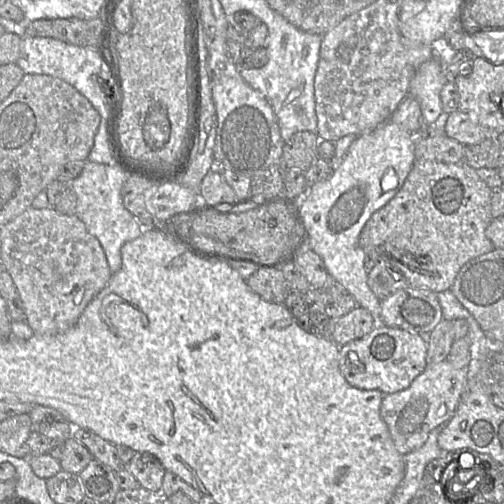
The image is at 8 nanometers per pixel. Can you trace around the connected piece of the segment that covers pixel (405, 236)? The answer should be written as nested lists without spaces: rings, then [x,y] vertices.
[[[415,159],[415,162],[396,195],[381,209],[376,211],[367,221],[359,235],[359,246],[363,249],[375,248],[380,257],[394,263],[405,275],[408,285],[414,288],[427,288],[435,293],[451,289],[460,269],[471,259],[486,254],[494,249],[494,245],[486,236],[486,228],[492,221],[490,199],[492,189],[478,176],[475,169],[465,163],[444,163],[434,160]]]

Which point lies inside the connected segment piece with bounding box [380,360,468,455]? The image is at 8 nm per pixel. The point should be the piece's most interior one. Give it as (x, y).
(432, 398)

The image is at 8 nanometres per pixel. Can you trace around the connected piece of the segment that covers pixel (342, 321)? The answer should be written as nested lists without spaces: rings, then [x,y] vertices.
[[[356,306],[348,314],[334,321],[333,341],[345,345],[353,340],[361,339],[378,325],[369,311]]]

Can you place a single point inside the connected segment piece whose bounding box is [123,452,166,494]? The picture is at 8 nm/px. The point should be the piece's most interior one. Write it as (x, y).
(149, 472)

